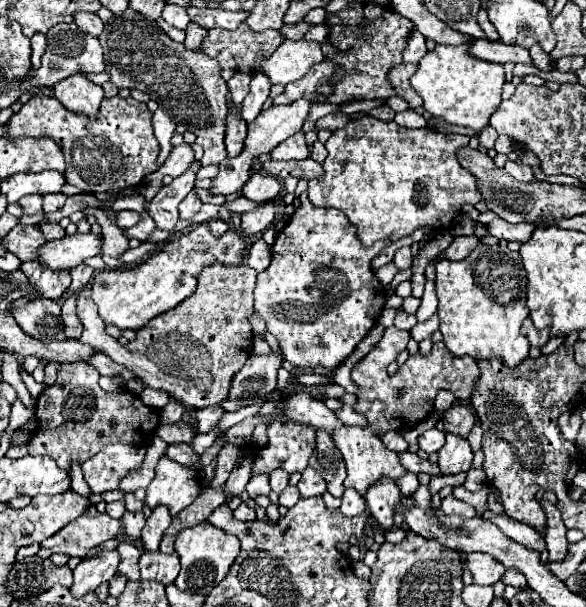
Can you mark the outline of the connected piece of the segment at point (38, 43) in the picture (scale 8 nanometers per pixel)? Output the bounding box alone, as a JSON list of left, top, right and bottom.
[30,33,46,67]

